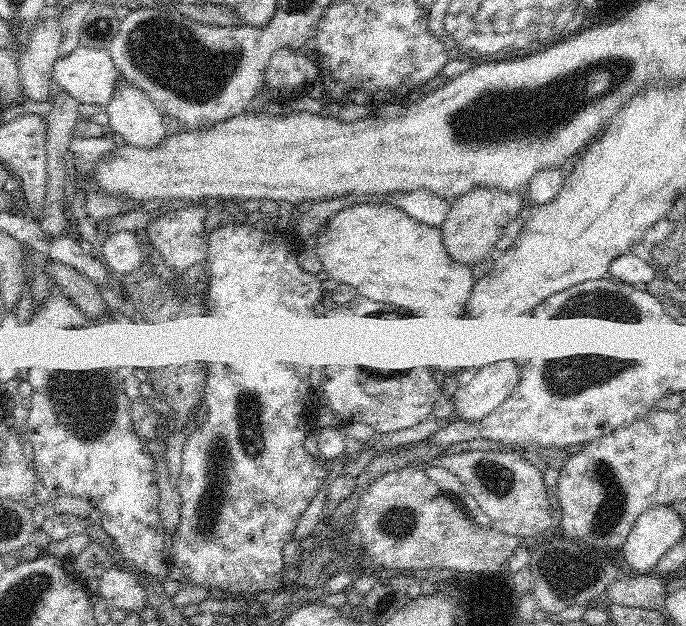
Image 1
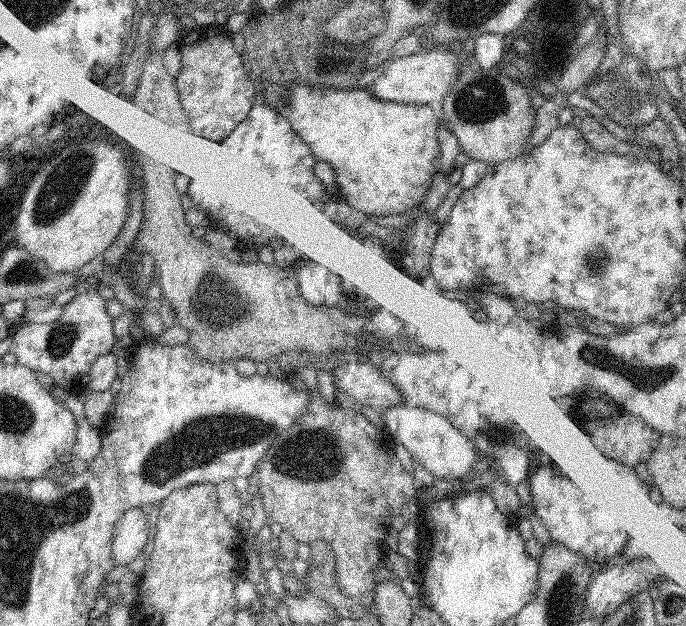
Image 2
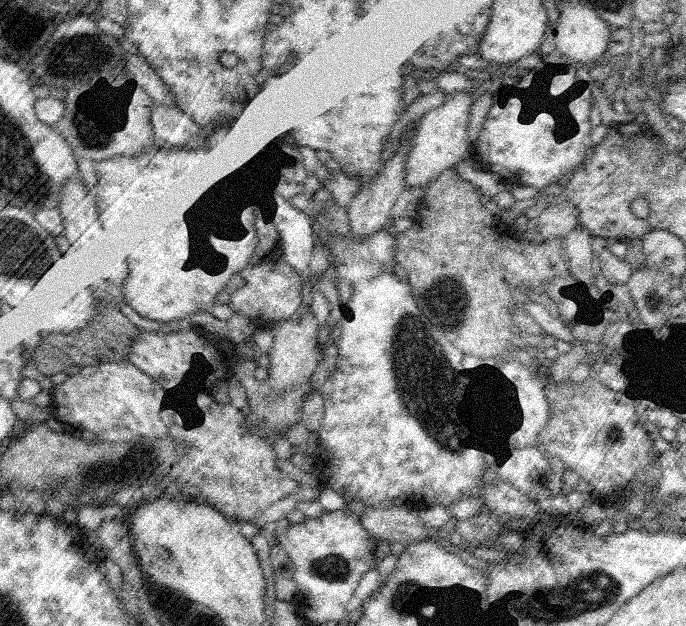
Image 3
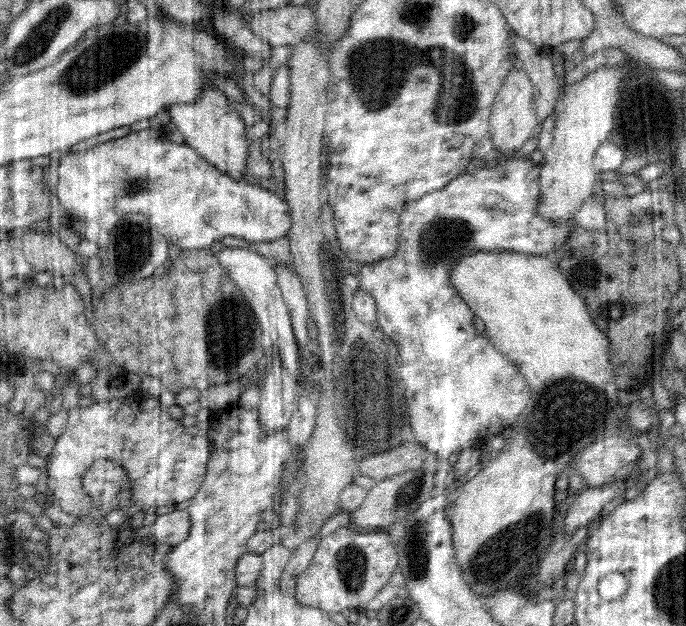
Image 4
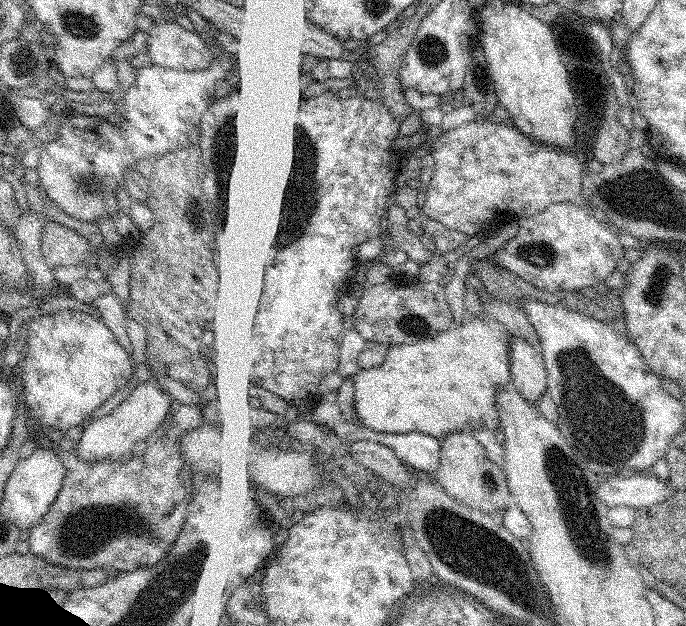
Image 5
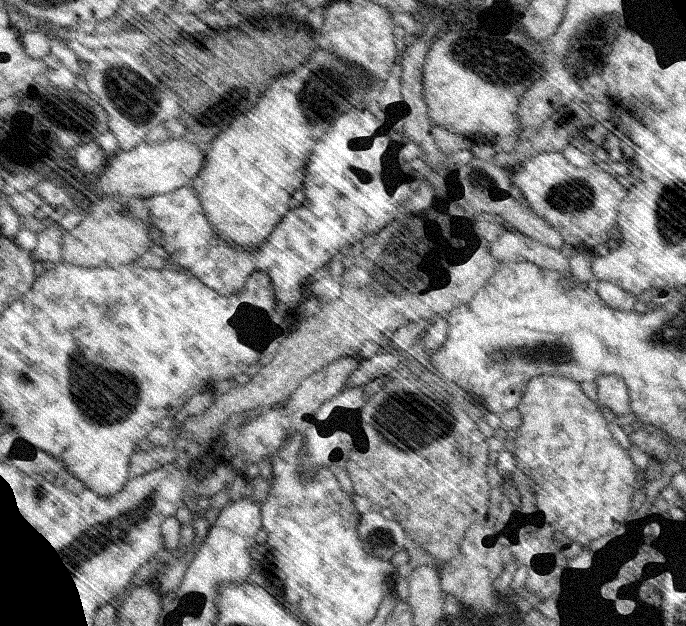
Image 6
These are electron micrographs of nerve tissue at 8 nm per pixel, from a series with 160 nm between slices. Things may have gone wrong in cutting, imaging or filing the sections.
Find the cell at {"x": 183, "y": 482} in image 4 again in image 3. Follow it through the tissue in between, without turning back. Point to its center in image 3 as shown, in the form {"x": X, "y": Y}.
{"x": 597, "y": 432}

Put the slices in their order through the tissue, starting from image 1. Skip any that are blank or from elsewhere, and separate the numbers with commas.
1, 5, 3, 2, 6, 4

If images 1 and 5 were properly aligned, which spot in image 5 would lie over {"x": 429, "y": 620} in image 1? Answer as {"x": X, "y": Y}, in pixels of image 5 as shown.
{"x": 532, "y": 81}

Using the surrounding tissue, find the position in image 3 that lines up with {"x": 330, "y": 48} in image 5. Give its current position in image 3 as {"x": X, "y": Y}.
{"x": 454, "y": 534}

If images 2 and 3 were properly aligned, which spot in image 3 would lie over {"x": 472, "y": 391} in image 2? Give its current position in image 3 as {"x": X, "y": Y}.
{"x": 375, "y": 129}

